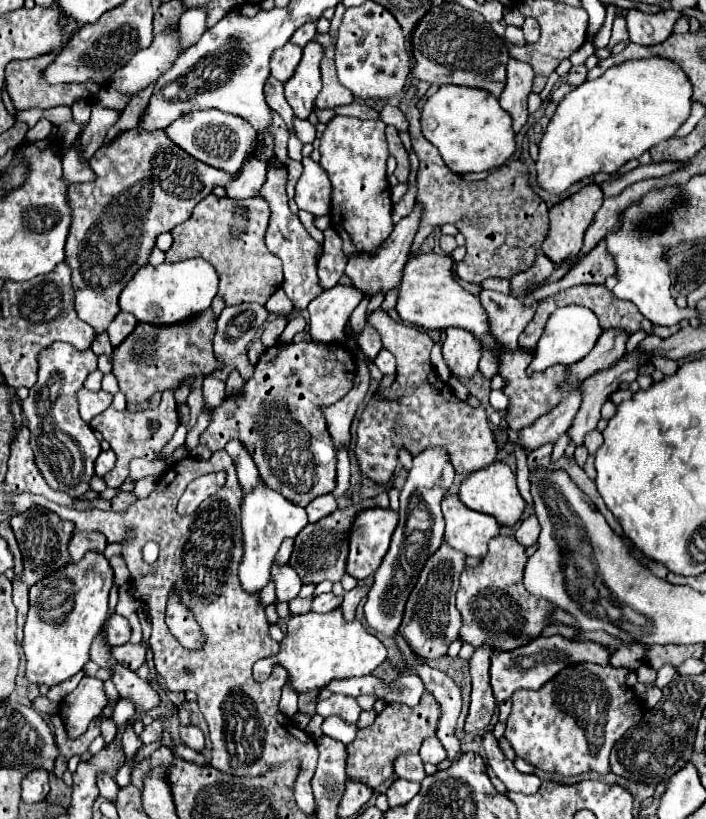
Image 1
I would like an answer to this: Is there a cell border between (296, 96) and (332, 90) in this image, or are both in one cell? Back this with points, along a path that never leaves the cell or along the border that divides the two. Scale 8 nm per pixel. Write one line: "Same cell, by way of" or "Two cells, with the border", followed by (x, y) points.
Two cells, with the border (314, 39), (315, 42), (322, 44), (324, 48), (320, 63), (322, 88), (317, 96), (315, 106)

